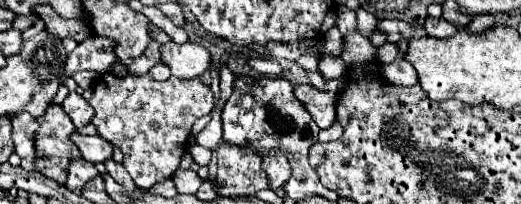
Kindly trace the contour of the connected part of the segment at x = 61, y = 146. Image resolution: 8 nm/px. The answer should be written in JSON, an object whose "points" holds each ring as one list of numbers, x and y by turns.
{"points":[[49,105,45,115,41,115,37,121,41,125,37,133,37,157,43,159,35,161,35,167,45,177,51,177,65,185,69,157,81,155,77,145,71,141,75,125,61,109,61,105]]}

